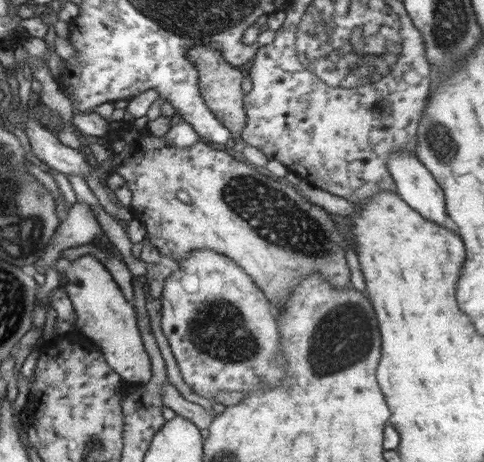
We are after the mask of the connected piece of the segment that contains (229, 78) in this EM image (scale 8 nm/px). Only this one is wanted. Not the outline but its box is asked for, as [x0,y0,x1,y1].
[188,45,247,143]

